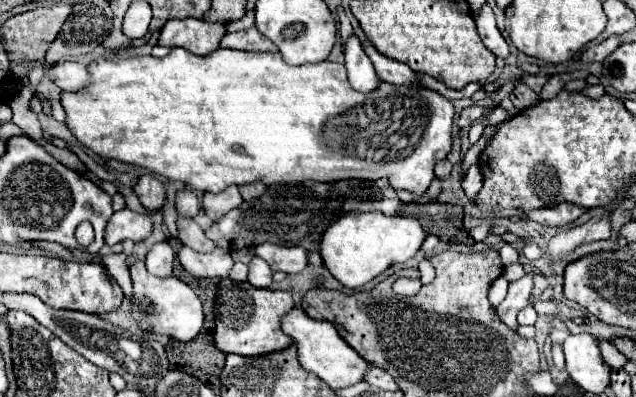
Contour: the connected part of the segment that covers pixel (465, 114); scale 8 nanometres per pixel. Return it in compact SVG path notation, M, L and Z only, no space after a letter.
M471 106L471 108L465 108L457 120L457 126L459 128L469 128L477 118L483 116L483 108L481 106Z

